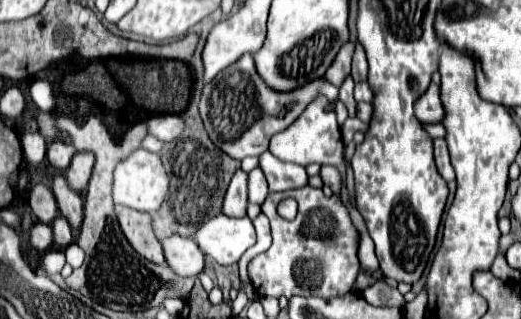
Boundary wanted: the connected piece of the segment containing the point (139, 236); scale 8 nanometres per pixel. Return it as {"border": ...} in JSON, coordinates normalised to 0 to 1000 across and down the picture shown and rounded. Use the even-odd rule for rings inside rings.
{"border":[[[221,646],[228,702],[236,715],[236,734],[251,759],[251,771],[282,815],[298,828],[317,828],[309,759],[298,746],[290,677],[274,671],[267,658],[251,658],[244,646]]]}

